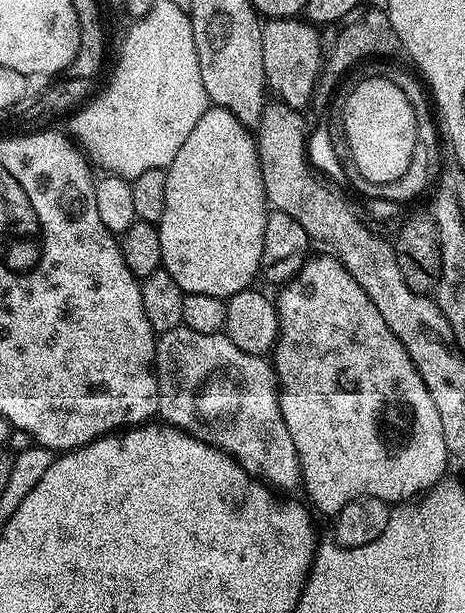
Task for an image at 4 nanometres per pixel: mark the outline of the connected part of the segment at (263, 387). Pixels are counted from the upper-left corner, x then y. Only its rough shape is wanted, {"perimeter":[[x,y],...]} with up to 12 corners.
{"perimeter":[[157,338],[158,415],[277,492],[301,486],[273,364]]}

